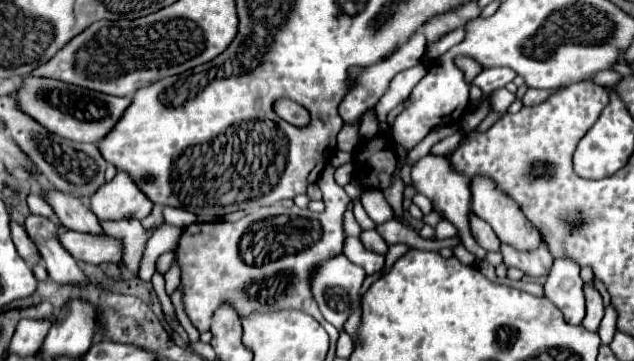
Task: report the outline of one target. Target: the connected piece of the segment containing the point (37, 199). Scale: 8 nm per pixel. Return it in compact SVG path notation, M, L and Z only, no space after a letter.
M35 190L29 192L29 196L27 196L27 206L29 206L29 210L31 210L33 214L47 216L47 218L53 218L53 216L55 216L51 204L45 202L45 198L43 198L43 194L39 194L39 190L37 190L37 192L35 192Z

